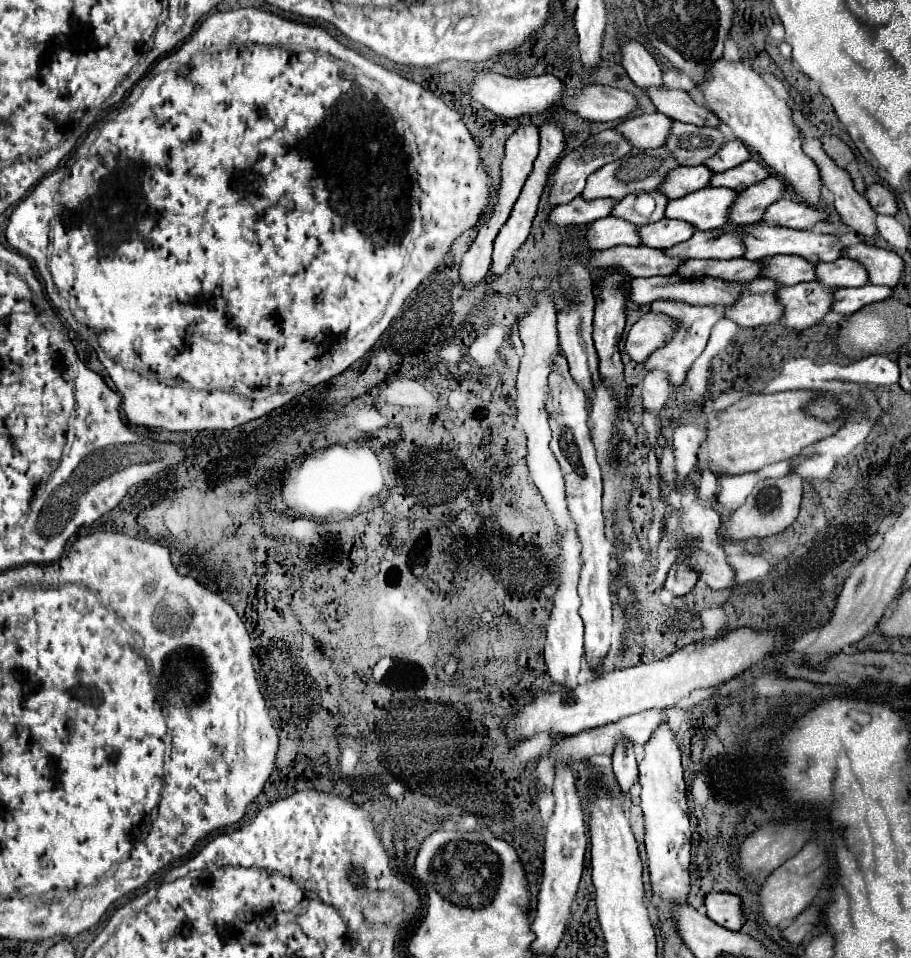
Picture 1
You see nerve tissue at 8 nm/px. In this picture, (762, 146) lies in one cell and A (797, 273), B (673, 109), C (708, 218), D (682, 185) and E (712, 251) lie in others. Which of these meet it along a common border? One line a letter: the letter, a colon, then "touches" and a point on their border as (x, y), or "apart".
A: apart
B: touches (714, 113)
C: apart
D: apart
E: apart

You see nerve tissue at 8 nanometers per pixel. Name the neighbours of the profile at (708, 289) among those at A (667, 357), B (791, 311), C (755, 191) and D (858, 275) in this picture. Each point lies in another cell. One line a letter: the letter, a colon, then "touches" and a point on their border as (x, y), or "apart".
A: touches (685, 304)
B: apart
C: apart
D: apart

